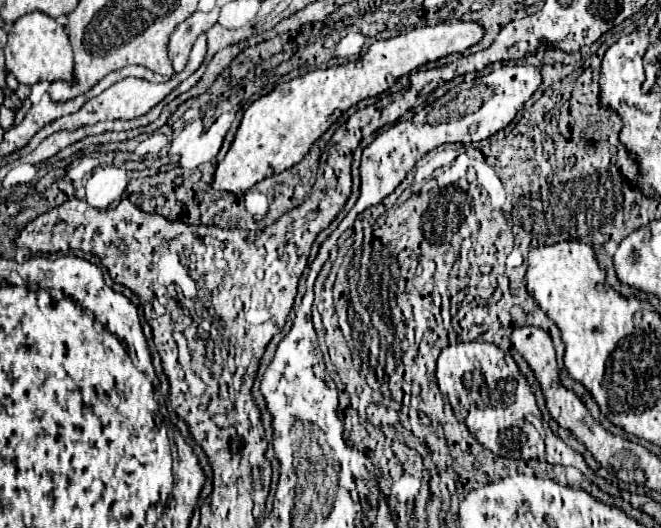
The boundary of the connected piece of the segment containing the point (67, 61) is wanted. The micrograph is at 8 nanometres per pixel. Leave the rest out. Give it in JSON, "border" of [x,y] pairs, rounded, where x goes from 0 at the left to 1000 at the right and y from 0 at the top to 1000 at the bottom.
{"border":[[[65,23],[32,30],[14,57],[14,76],[8,83],[8,136],[20,140],[26,155],[38,163],[50,163],[65,152],[104,155],[110,148],[110,98],[95,49]]]}

